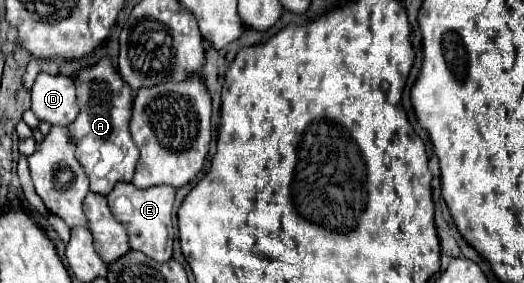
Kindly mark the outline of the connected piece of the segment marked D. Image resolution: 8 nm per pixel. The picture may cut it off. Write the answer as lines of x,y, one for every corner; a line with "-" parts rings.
38,73
30,91
30,109
40,121
68,125
78,115
76,91
70,77

